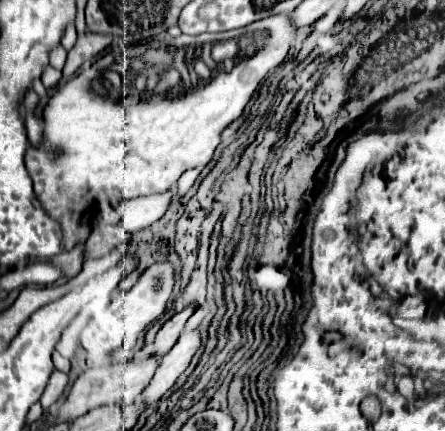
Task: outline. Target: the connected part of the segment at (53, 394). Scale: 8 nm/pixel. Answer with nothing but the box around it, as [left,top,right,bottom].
[40,370,68,410]

